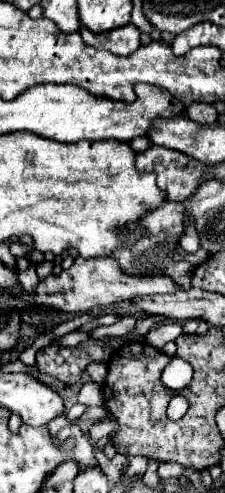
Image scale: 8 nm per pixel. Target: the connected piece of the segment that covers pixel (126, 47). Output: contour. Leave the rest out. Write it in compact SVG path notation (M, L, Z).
M128 23L120 29L112 29L112 33L96 35L96 33L88 33L88 29L82 29L80 33L82 33L84 43L96 49L110 51L114 55L128 55L140 47L140 31L134 23Z

